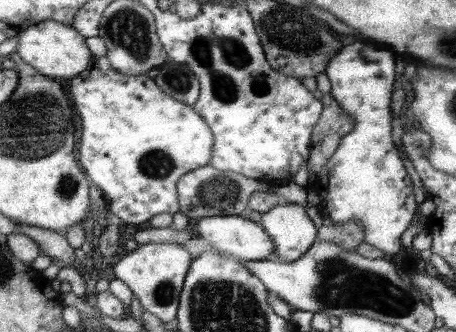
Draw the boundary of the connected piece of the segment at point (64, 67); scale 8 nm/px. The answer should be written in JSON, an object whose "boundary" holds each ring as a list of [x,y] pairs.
{"boundary":[[[43,21],[33,23],[27,29],[21,29],[21,35],[17,39],[17,53],[31,65],[37,67],[43,75],[57,77],[57,79],[75,79],[83,71],[87,71],[95,59],[91,47],[87,45],[87,37],[83,37],[73,27],[59,23],[59,21]]]}

